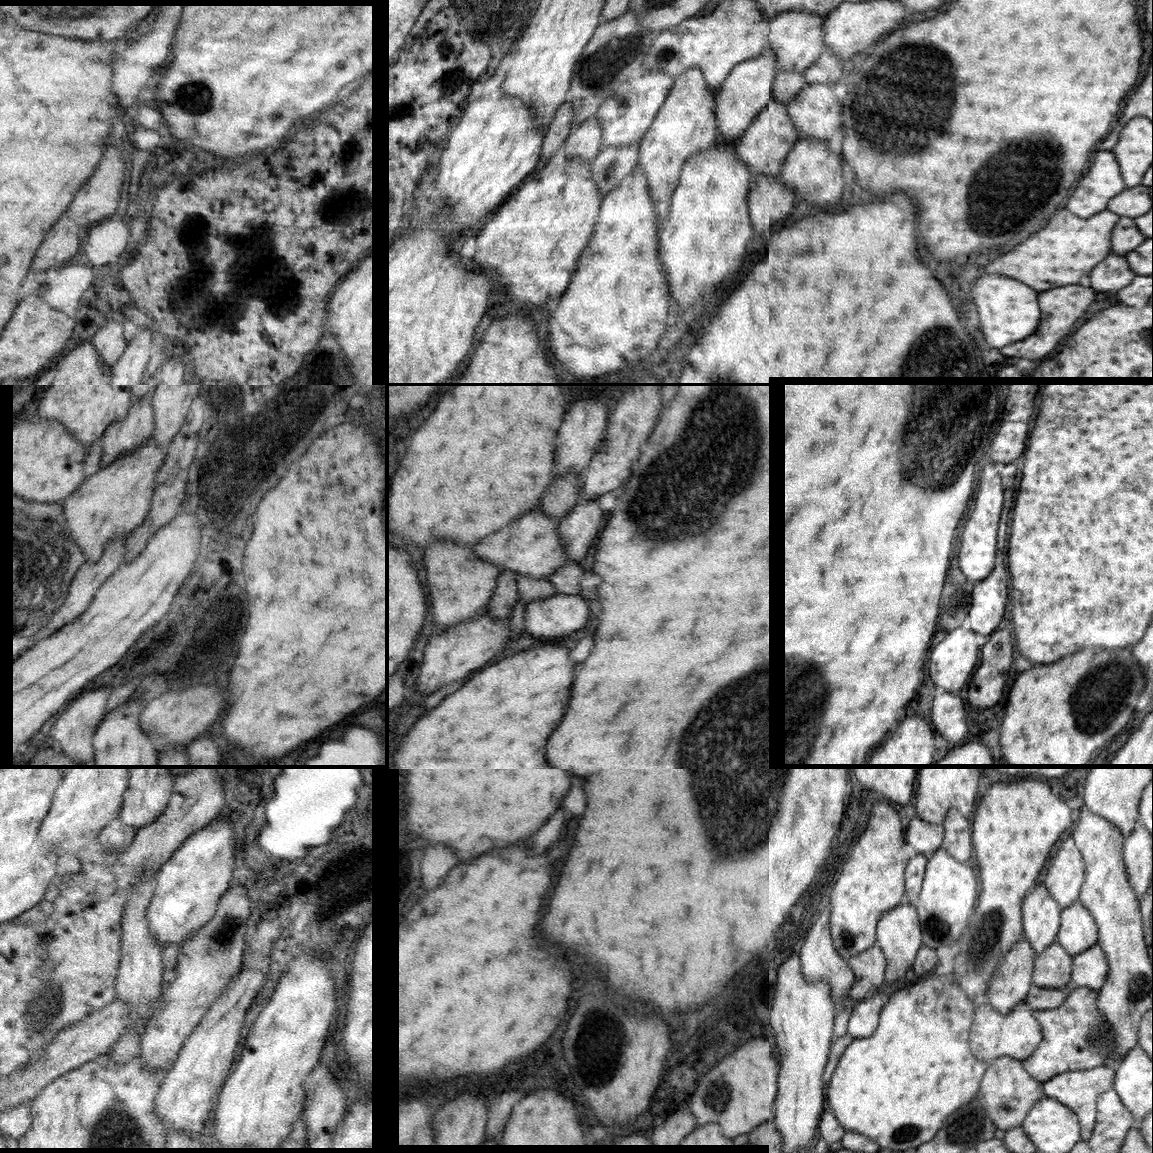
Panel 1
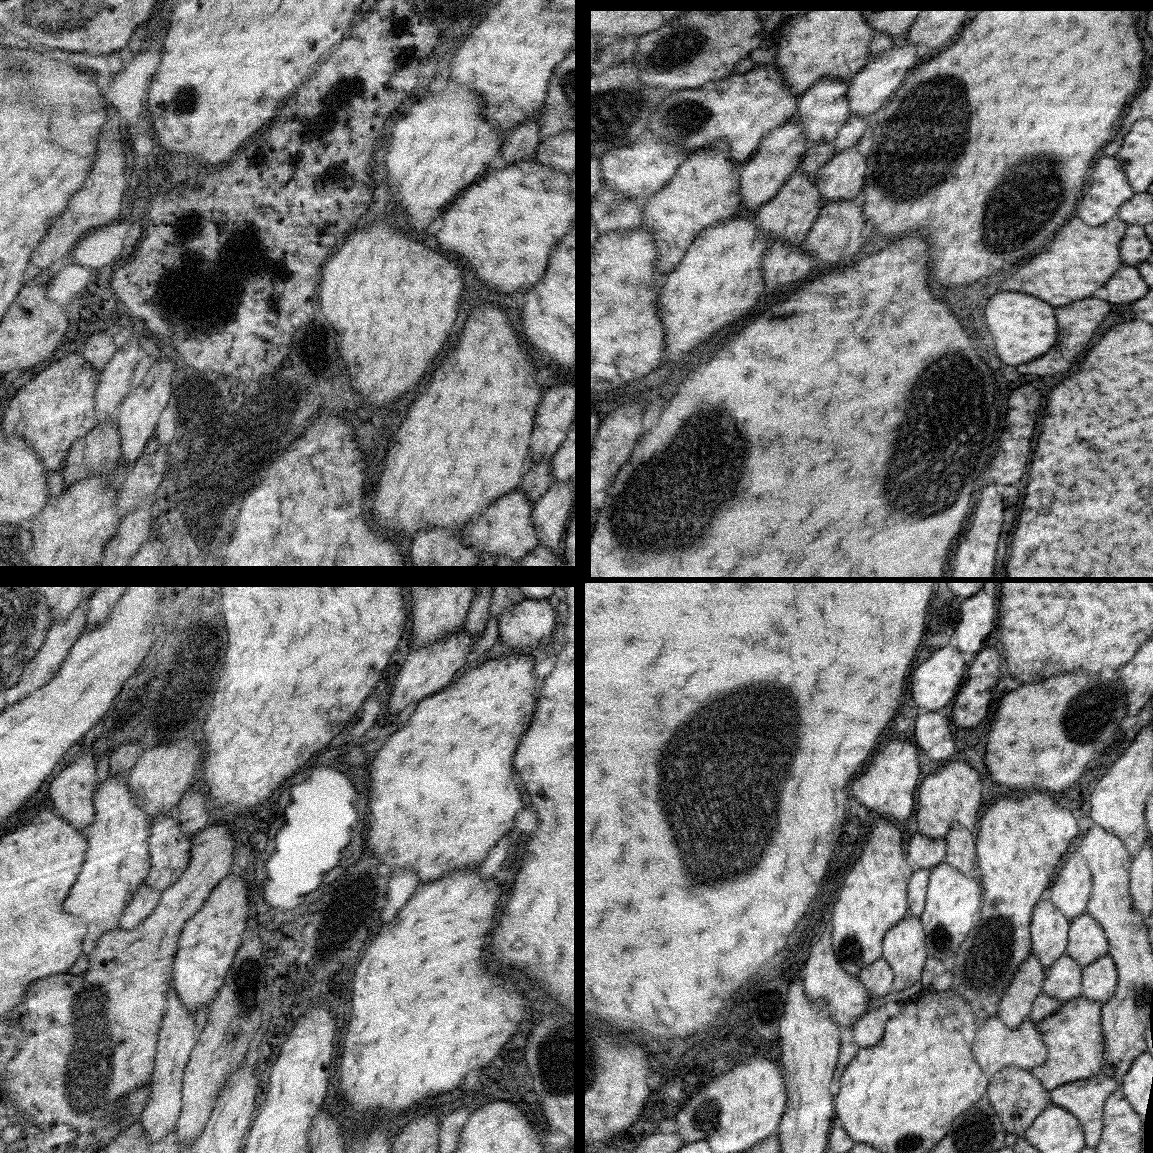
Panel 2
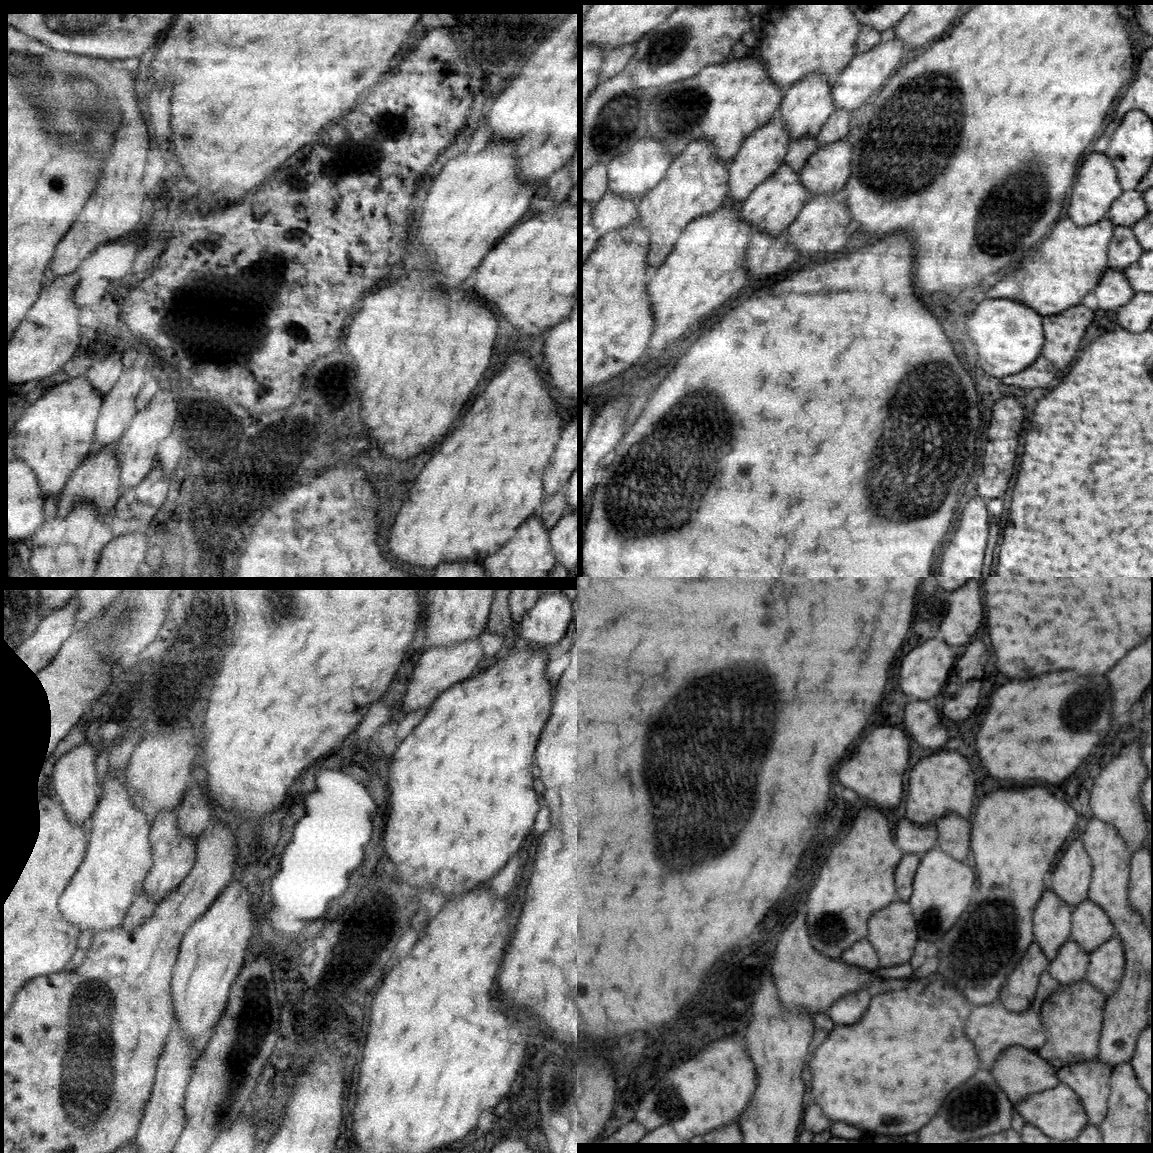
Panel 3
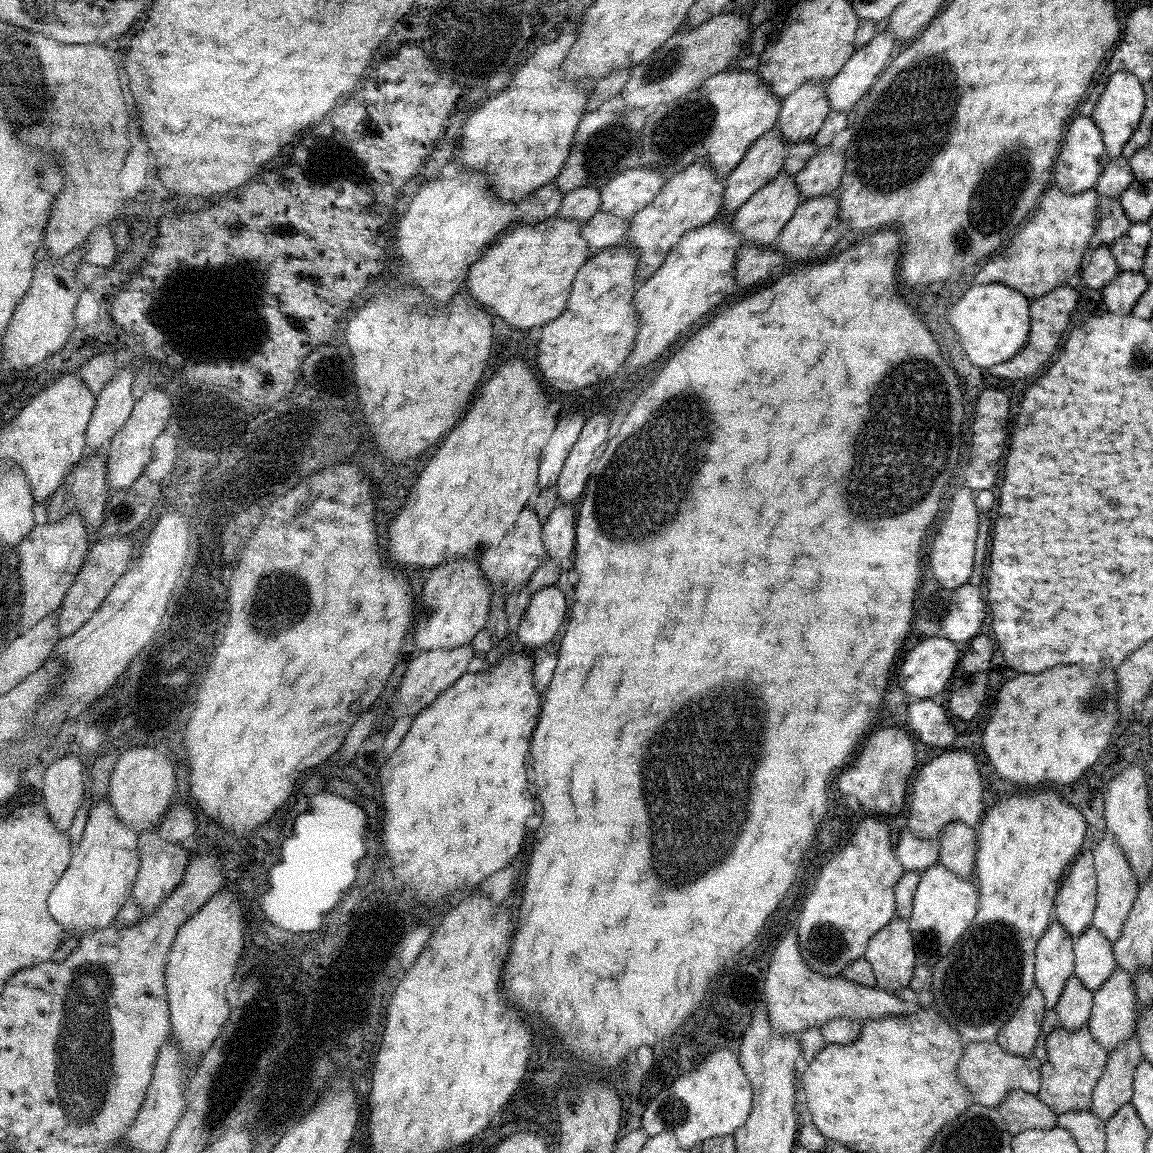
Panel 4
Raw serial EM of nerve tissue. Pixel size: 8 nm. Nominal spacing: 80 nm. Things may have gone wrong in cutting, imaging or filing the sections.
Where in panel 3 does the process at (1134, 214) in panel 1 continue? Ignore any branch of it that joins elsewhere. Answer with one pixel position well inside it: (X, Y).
(1129, 210)

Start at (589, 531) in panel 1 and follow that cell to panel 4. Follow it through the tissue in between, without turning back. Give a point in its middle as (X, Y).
(558, 532)

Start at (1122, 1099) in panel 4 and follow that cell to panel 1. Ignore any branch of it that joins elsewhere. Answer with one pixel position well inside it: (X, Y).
(1130, 992)

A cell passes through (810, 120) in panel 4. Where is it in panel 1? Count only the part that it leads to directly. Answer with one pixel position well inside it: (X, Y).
(795, 37)

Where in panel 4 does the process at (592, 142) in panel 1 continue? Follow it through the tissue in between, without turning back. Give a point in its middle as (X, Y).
(581, 204)

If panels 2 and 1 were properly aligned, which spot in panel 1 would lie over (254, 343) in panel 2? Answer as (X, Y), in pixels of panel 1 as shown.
(257, 362)

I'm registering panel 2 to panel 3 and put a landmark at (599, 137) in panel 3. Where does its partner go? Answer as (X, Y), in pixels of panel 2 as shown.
(563, 114)

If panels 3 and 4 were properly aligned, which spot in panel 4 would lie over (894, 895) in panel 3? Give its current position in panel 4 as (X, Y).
(895, 909)

